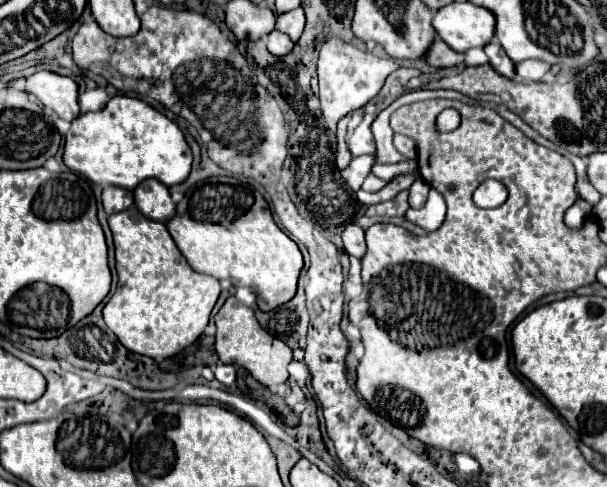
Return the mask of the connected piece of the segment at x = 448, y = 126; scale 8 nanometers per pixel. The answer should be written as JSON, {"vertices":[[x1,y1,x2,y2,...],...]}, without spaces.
{"vertices":[[452,108,444,110,444,112,438,116,438,120,436,120,436,126,438,126,440,132,450,132,450,130,454,130,458,124,460,124,460,114,458,114,456,110,452,110]]}

